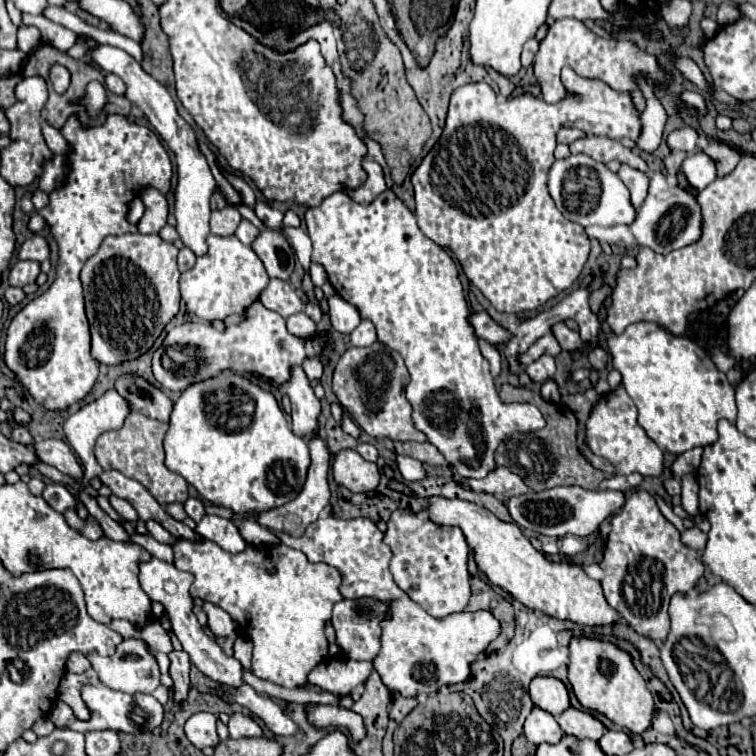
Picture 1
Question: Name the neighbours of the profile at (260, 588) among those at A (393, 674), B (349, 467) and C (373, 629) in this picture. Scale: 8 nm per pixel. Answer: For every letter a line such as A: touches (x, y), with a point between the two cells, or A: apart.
A: touches (318, 562)
B: apart
C: touches (332, 608)

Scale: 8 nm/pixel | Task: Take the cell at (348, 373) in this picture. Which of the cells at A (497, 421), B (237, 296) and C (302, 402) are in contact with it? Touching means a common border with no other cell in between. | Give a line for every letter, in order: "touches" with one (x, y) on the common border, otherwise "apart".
A: touches (405, 386)
B: apart
C: apart

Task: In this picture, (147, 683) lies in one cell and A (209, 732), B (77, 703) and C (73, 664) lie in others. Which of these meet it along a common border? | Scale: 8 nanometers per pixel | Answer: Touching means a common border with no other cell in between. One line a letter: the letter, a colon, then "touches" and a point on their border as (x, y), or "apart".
A: apart
B: touches (96, 673)
C: touches (88, 660)

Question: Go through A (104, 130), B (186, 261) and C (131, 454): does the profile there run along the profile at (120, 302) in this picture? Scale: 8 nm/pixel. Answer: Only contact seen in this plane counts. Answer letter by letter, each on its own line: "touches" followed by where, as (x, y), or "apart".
A: touches (83, 294)
B: touches (177, 261)
C: apart

